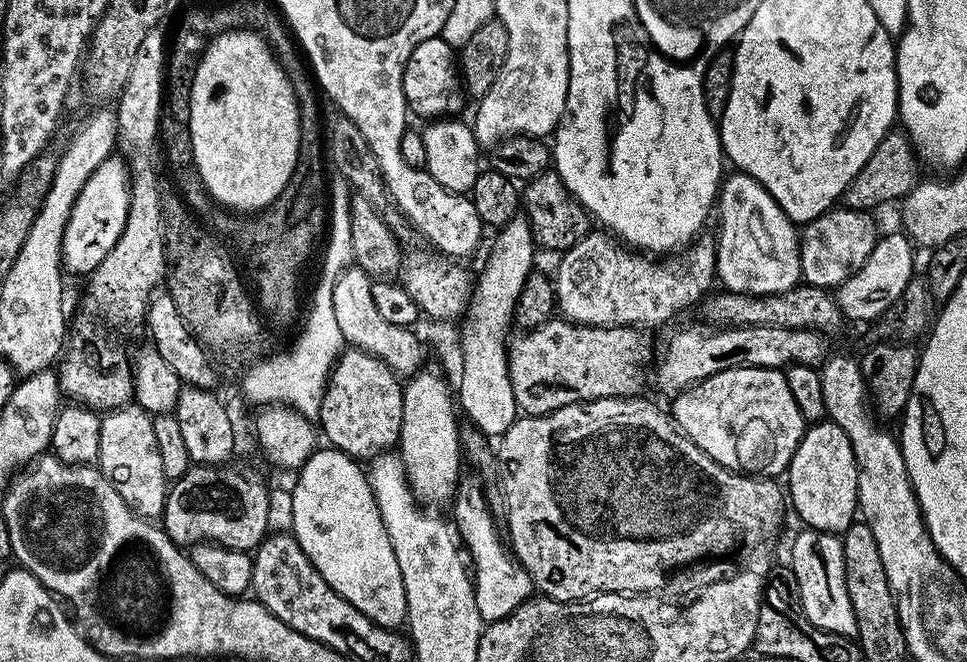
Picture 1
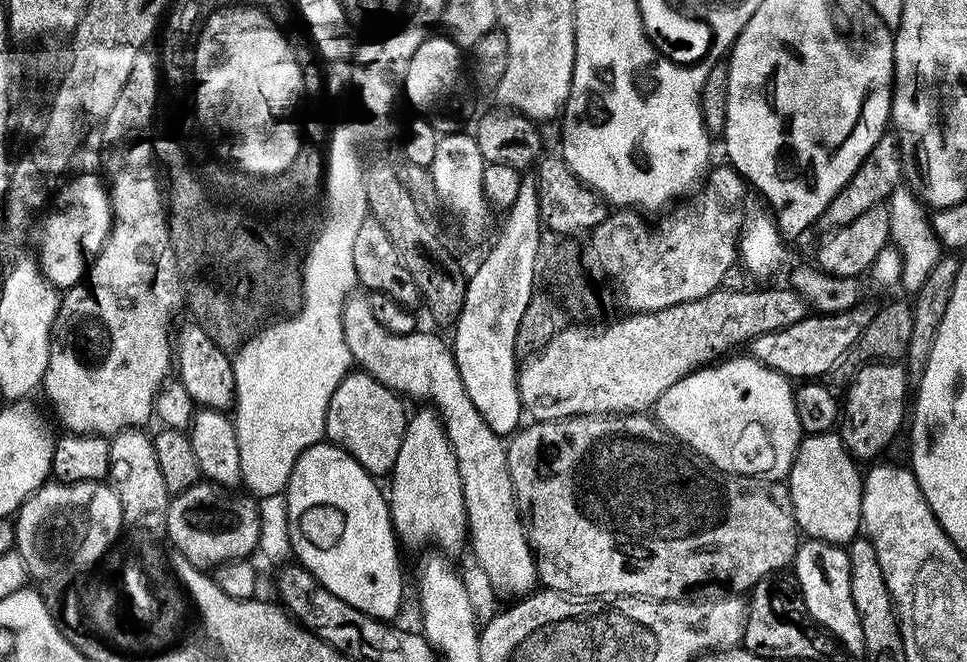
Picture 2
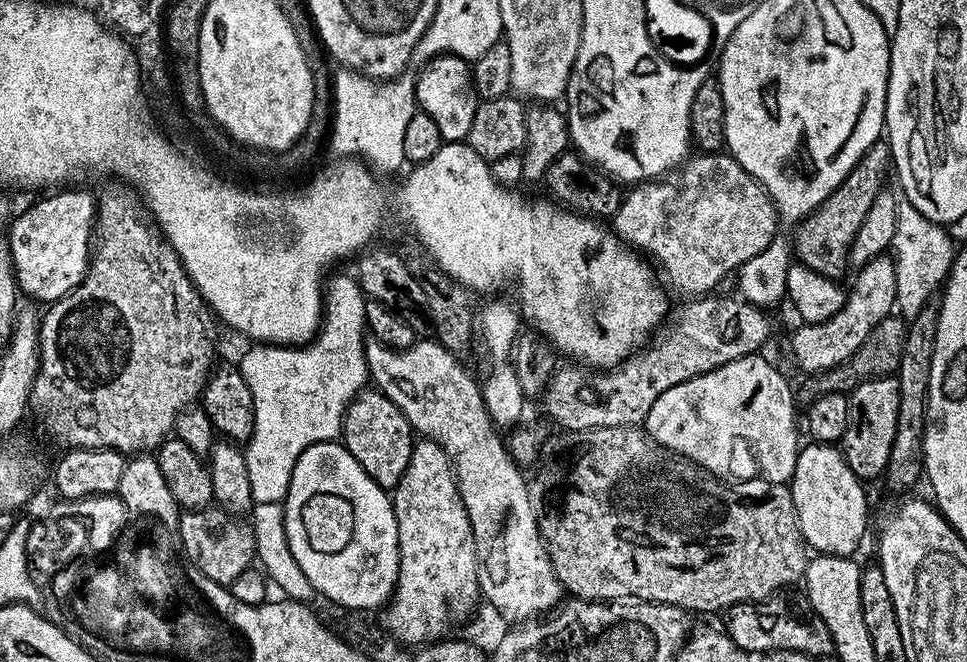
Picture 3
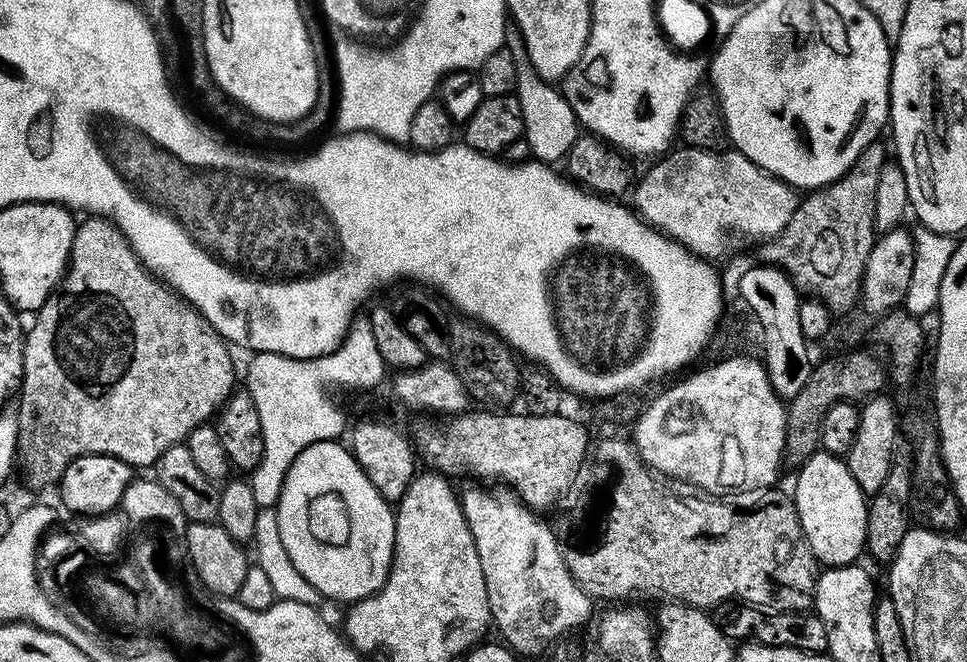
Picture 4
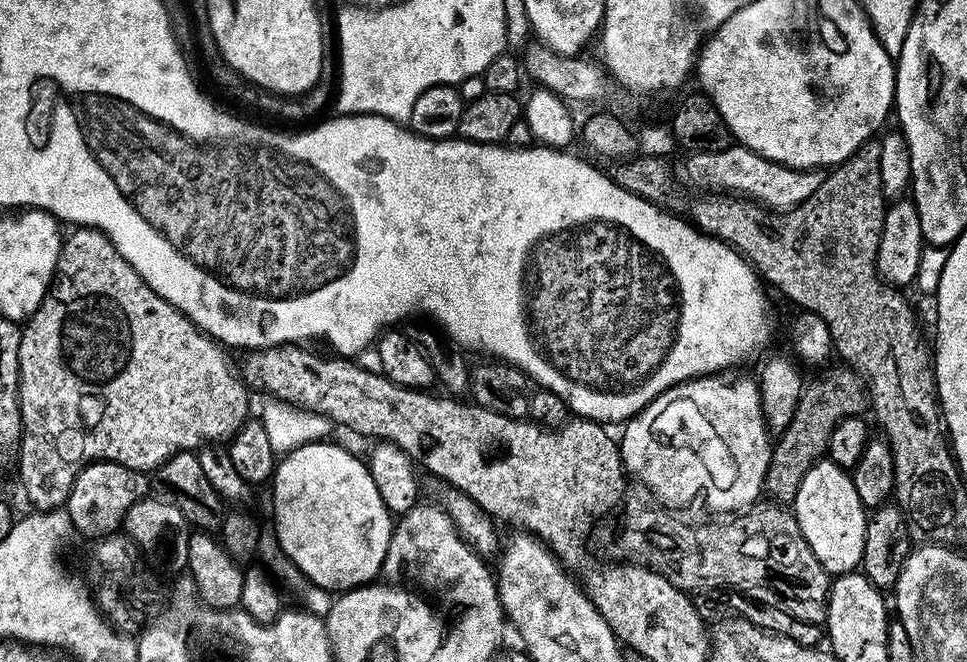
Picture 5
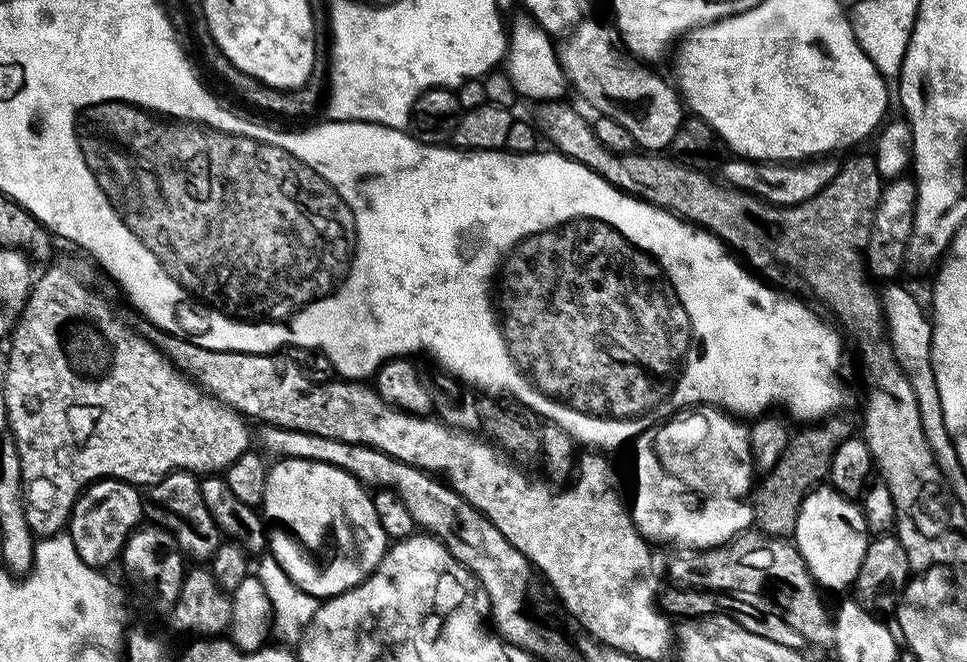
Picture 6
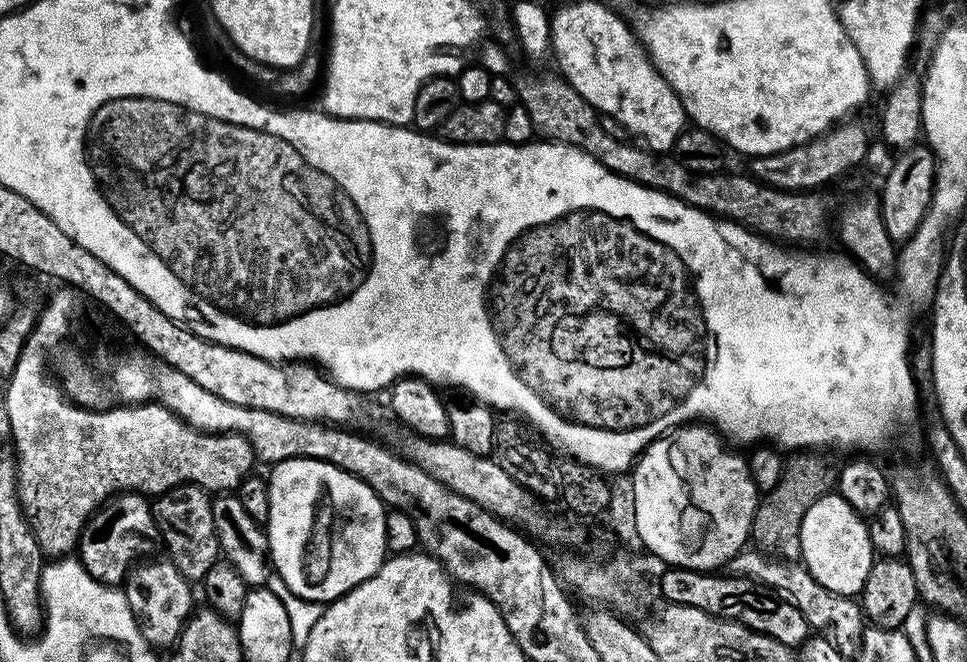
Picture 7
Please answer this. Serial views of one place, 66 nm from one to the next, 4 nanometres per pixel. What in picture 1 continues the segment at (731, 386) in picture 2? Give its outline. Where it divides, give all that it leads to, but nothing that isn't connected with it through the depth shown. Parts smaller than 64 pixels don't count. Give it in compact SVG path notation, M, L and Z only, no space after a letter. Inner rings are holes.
M774 368L722 370L684 389L671 404L670 415L677 428L714 462L764 478L785 475L806 427L783 371Z

